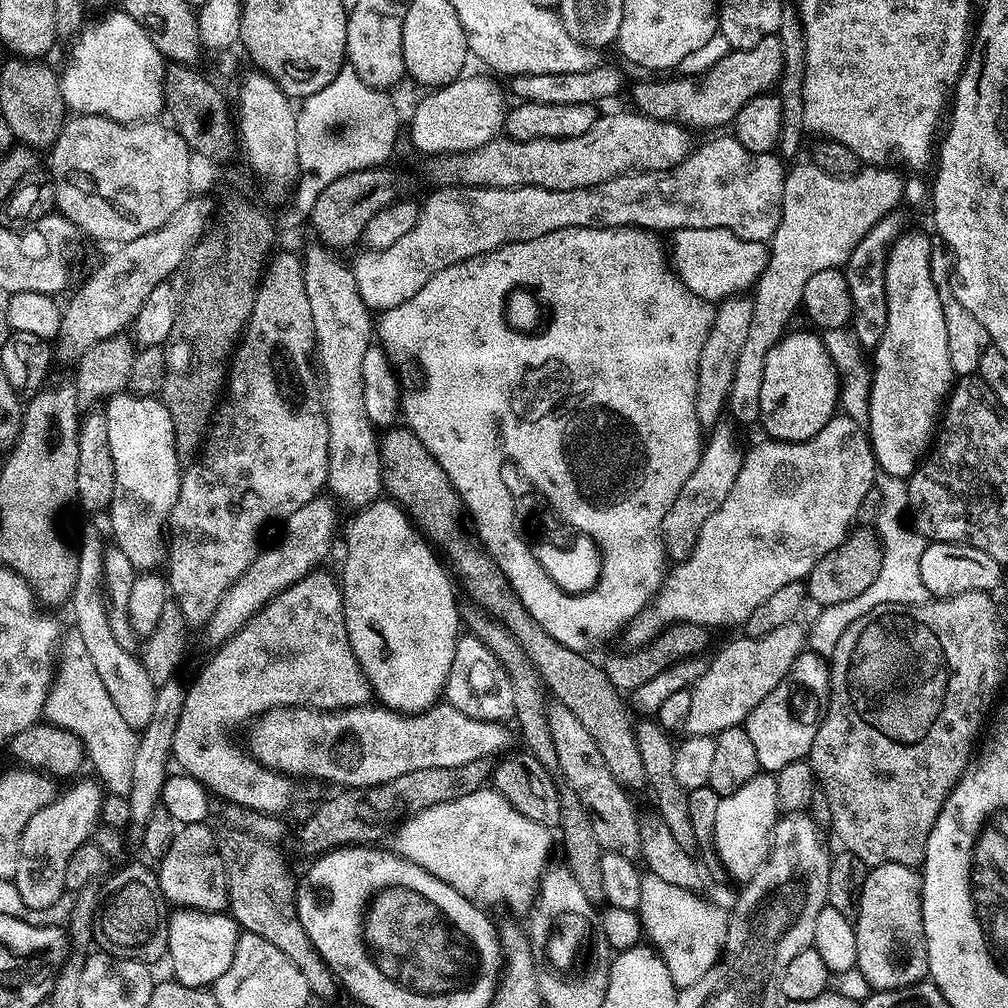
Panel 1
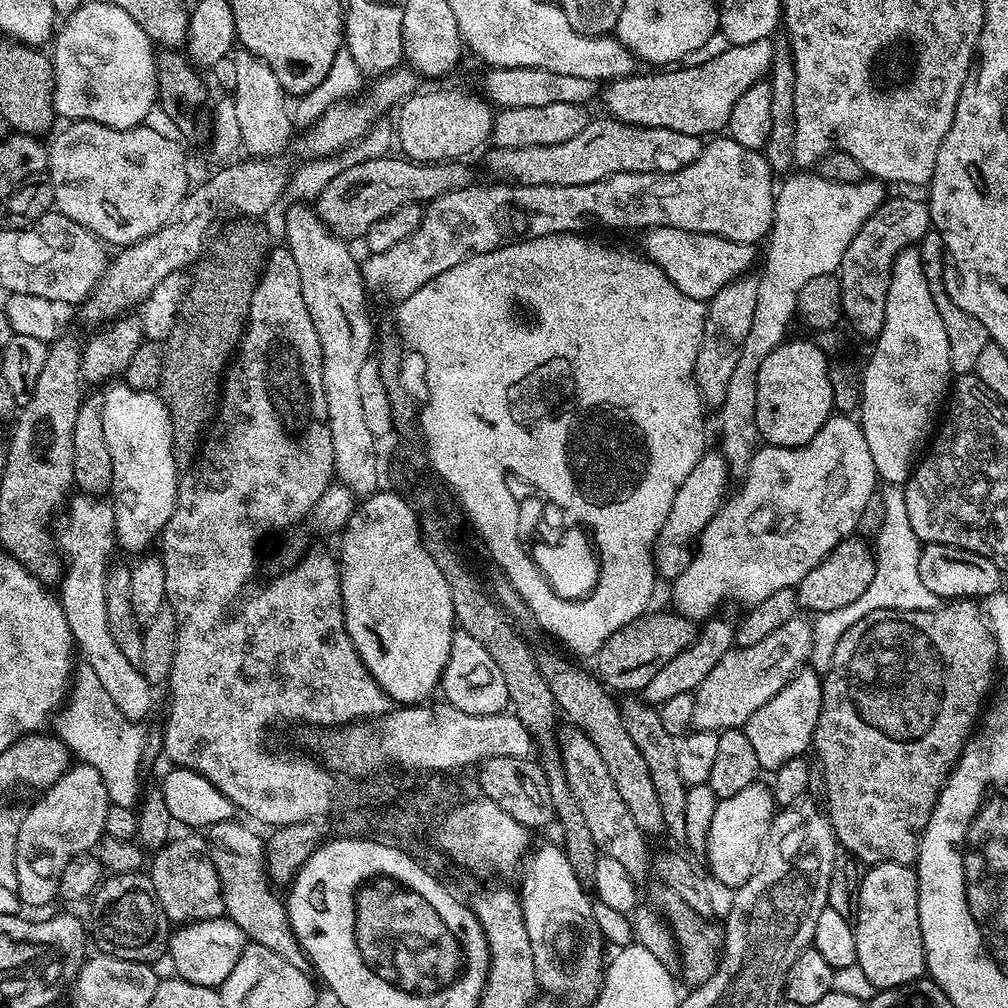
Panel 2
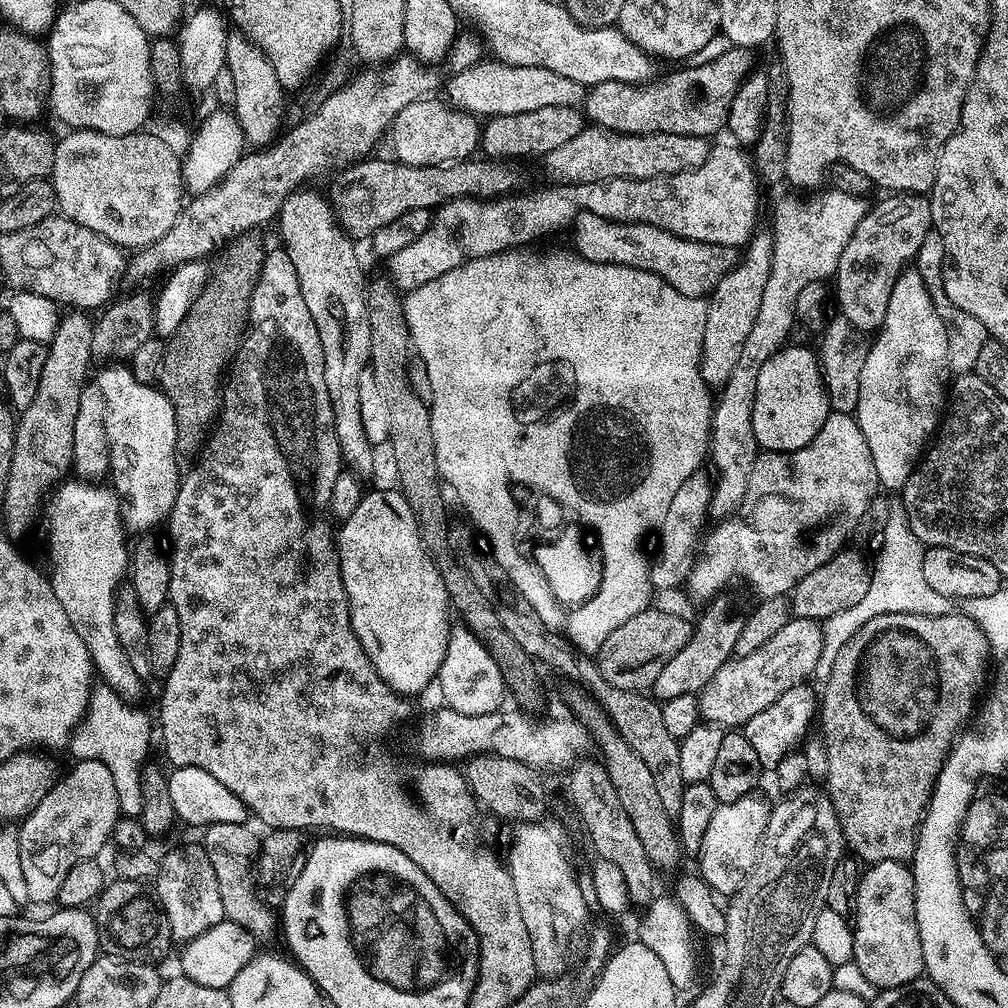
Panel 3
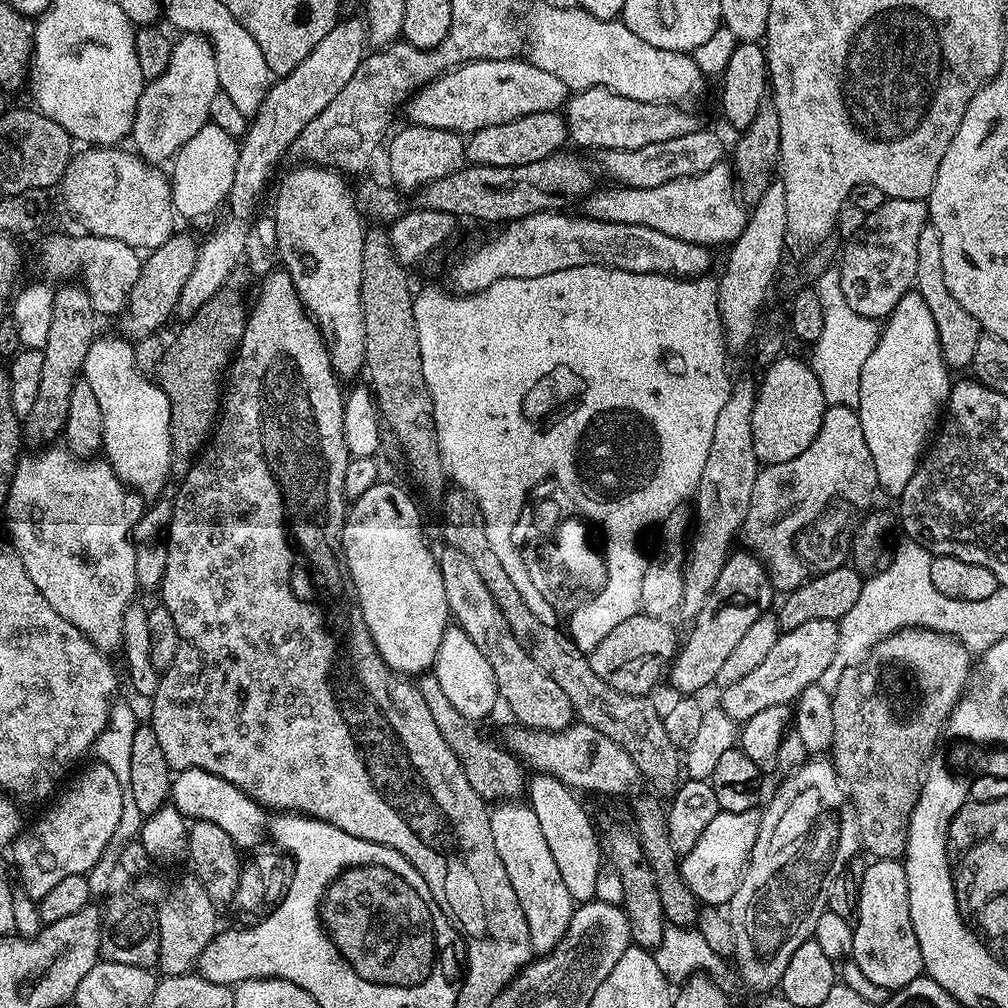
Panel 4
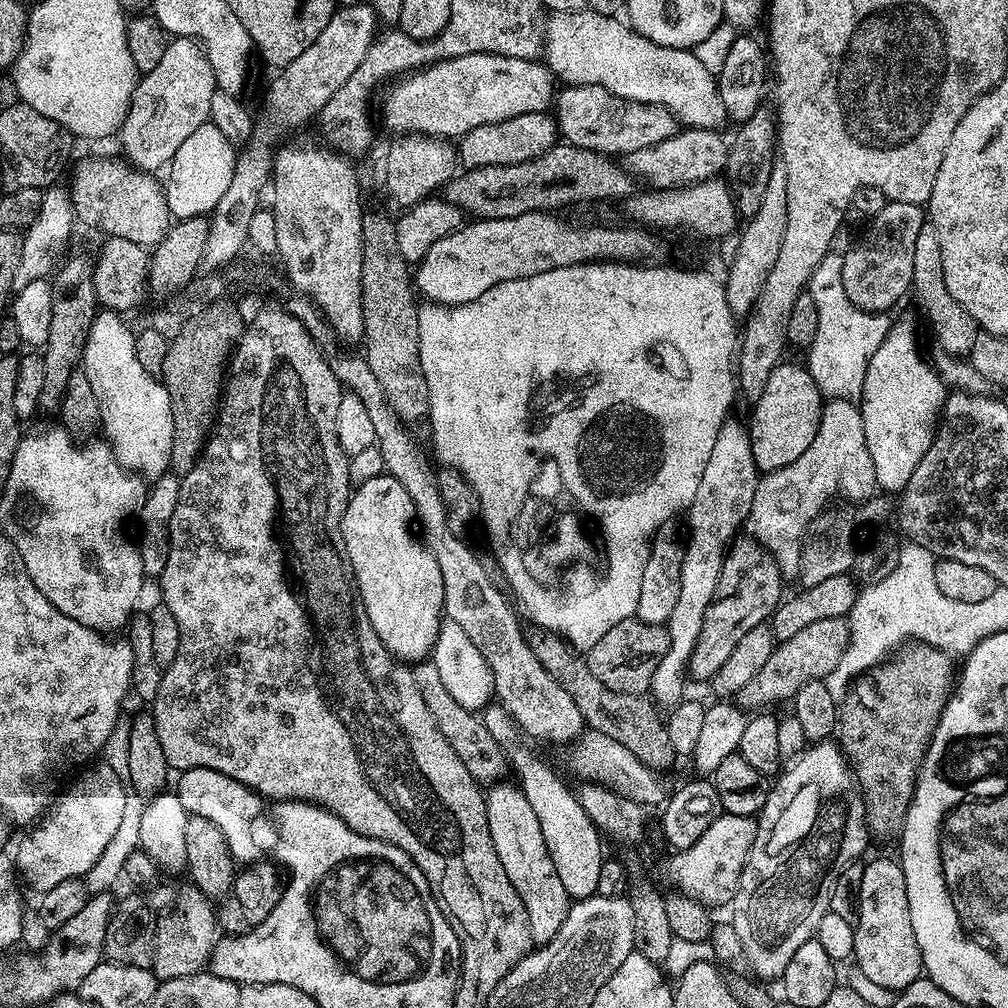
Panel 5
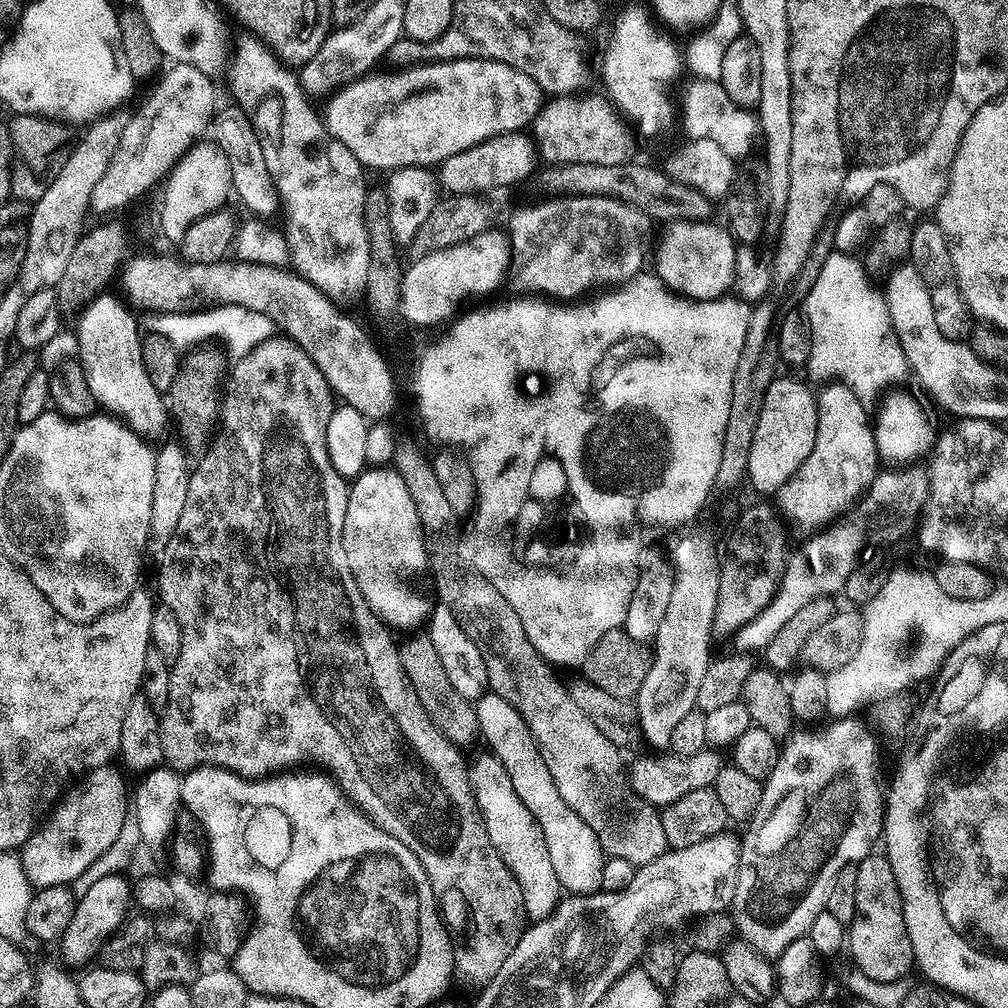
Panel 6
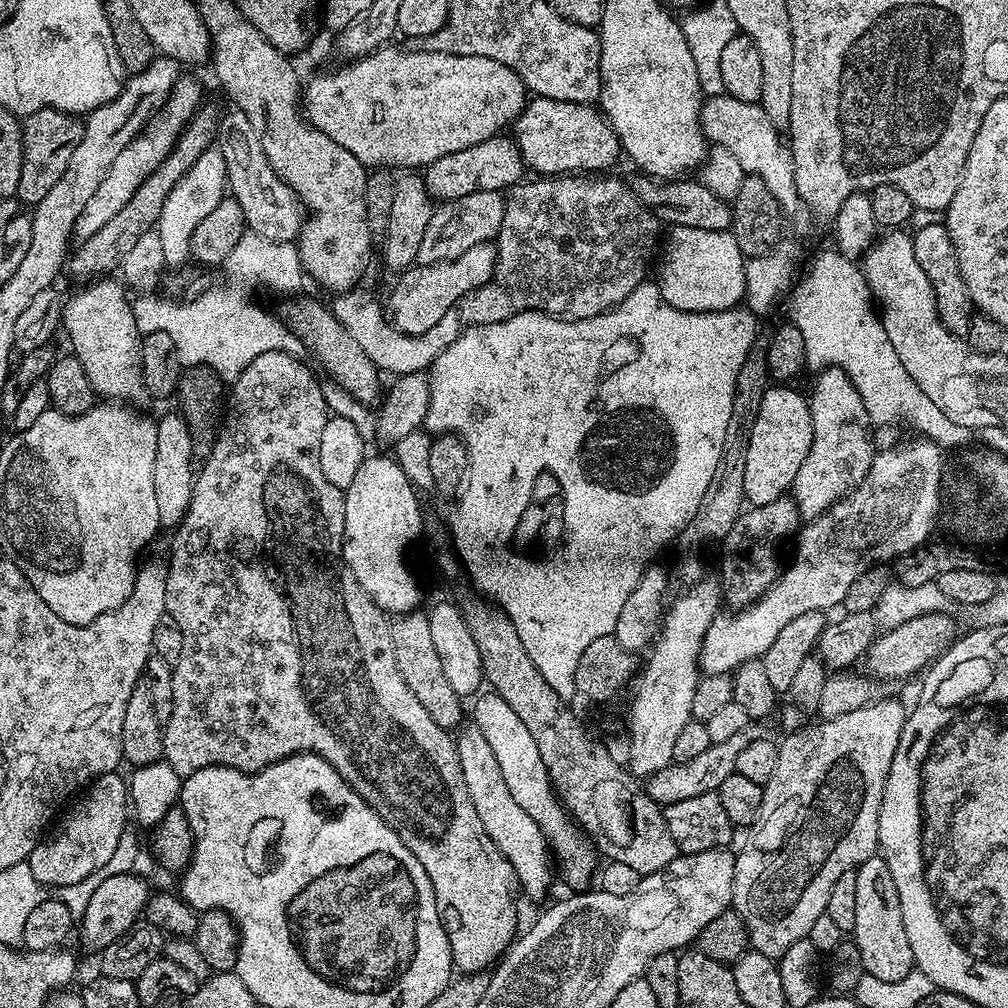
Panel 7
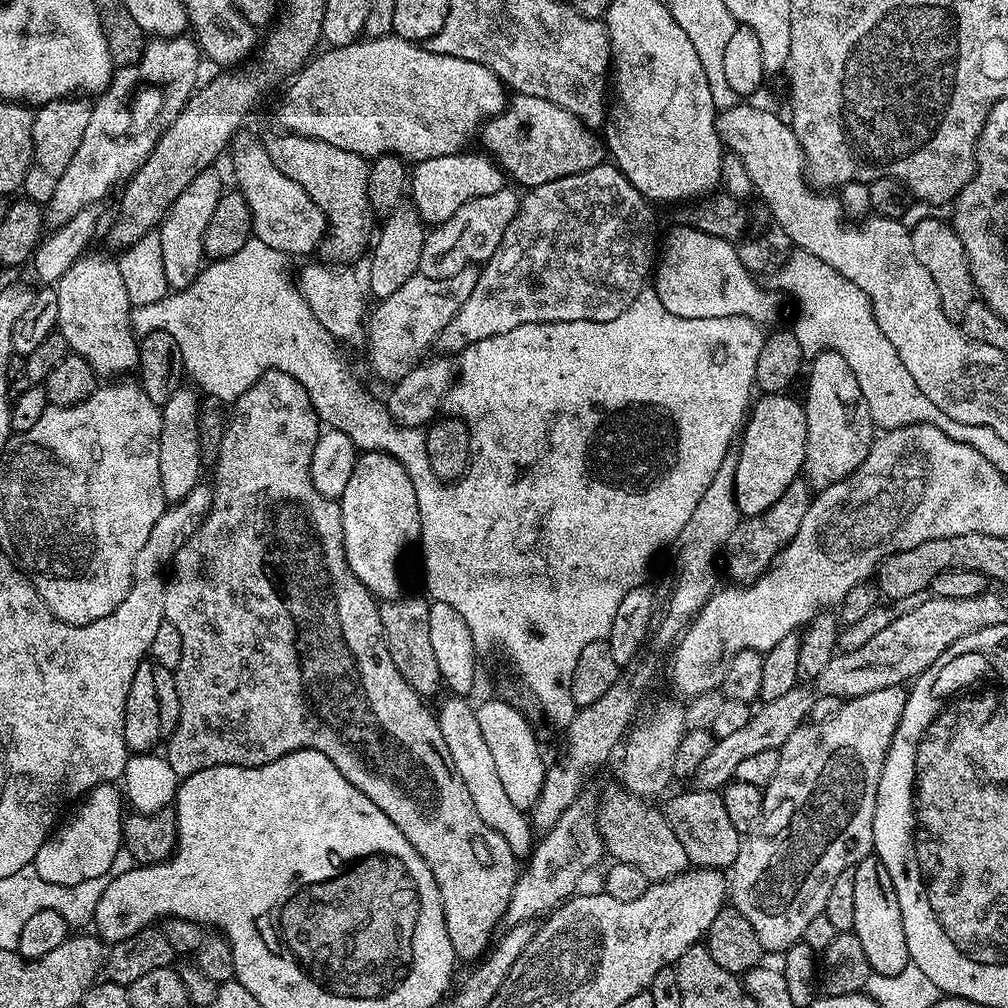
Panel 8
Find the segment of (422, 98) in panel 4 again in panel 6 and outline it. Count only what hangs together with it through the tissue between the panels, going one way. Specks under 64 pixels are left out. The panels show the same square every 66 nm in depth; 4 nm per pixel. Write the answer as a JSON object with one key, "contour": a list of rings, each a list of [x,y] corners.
{"contour":[[[437,60],[435,62],[404,66],[399,70],[392,71],[396,72],[380,72],[377,76],[365,74],[360,79],[344,85],[343,88],[331,93],[330,99],[327,101],[327,103],[329,102],[328,109],[323,109],[322,112],[322,119],[328,126],[328,133],[334,138],[338,138],[338,142],[342,142],[342,146],[346,146],[346,150],[350,150],[350,154],[354,154],[354,158],[358,158],[358,162],[368,170],[372,170],[372,168],[394,170],[403,167],[406,163],[439,165],[440,161],[450,158],[450,154],[458,154],[486,137],[502,132],[527,129],[546,103],[546,93],[540,88],[540,84],[535,78],[506,62],[498,62],[497,60]]]}

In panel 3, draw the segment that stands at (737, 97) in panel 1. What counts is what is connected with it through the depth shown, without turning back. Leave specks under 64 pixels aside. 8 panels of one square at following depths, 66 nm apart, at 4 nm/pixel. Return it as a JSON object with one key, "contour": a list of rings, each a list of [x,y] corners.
{"contour":[[[729,46],[726,54],[705,64],[693,63],[693,68],[684,68],[669,80],[660,80],[657,84],[623,84],[618,81],[593,84],[584,98],[583,115],[595,127],[620,132],[623,136],[661,132],[712,138],[715,132],[725,131],[730,102],[734,102],[734,94],[738,94],[741,81],[750,71],[752,56],[753,49]]]}

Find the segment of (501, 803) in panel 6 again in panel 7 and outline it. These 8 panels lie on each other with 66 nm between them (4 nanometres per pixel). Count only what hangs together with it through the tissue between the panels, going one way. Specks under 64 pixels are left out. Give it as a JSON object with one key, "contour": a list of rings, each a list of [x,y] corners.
{"contour":[[[469,723],[459,729],[455,737],[458,762],[462,766],[462,778],[466,778],[466,790],[470,793],[470,802],[474,802],[474,810],[478,810],[478,818],[486,834],[490,834],[490,842],[498,846],[498,850],[514,866],[516,881],[520,884],[520,892],[529,892],[534,899],[540,900],[544,891],[552,884],[552,872],[548,869],[548,856],[550,860],[550,845],[548,839],[542,834],[538,822],[514,802],[502,770],[498,767],[498,758],[494,758],[494,750],[486,742],[482,730]]]}

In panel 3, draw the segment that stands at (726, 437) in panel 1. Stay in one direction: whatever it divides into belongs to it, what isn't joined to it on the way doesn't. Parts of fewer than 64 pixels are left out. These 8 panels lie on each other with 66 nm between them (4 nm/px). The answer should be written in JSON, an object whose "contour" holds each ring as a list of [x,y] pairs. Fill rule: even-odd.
{"contour":[[[707,471],[696,472],[676,491],[674,499],[666,509],[666,518],[662,518],[658,529],[660,553],[656,557],[654,555],[651,557],[648,570],[648,581],[657,593],[668,592],[671,588],[678,587],[679,584],[687,585],[692,566],[698,559],[698,545],[705,531],[704,523],[709,523],[710,520],[708,506],[712,497],[712,485],[713,481]],[[700,531],[702,531],[701,536]]]}

